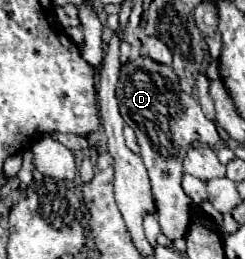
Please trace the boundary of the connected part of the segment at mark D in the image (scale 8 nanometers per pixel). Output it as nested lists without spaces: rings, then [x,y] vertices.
[[[137,57],[133,63],[121,67],[117,97],[121,117],[137,133],[141,145],[141,157],[151,179],[161,231],[167,239],[179,239],[185,235],[189,221],[197,211],[197,205],[181,189],[183,157],[193,147],[193,143],[219,143],[215,123],[203,115],[199,103],[191,95],[181,91],[179,77],[173,73],[173,69],[167,65],[159,65],[149,57]]]

